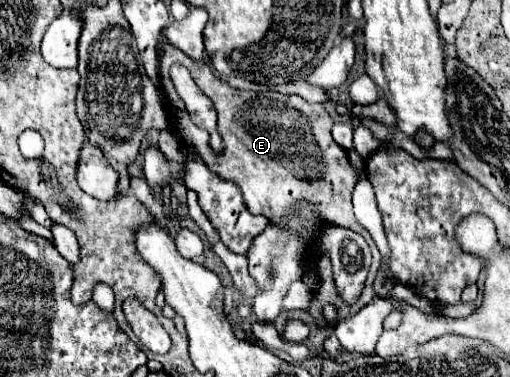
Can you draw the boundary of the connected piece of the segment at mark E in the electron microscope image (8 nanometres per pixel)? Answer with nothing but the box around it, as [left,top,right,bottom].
[159,35,381,329]

